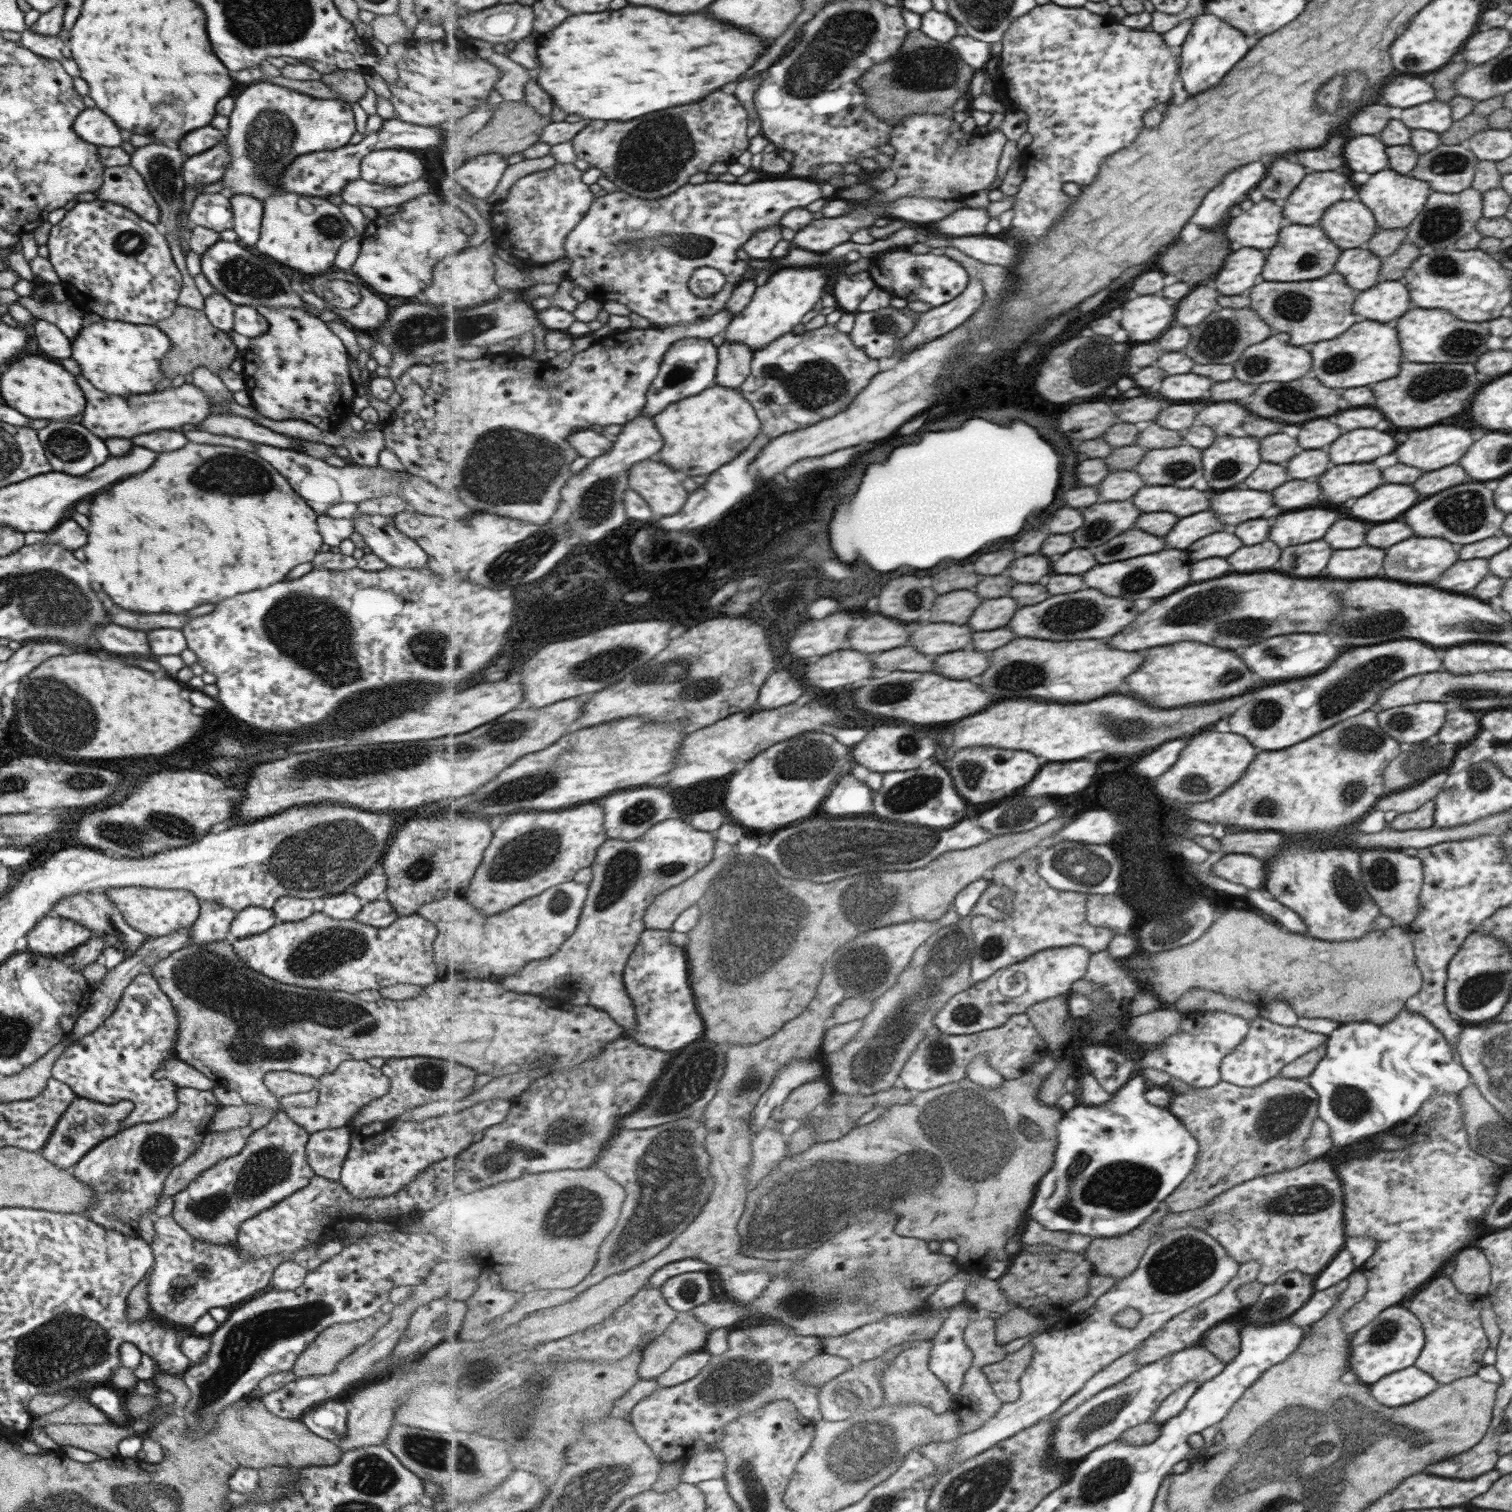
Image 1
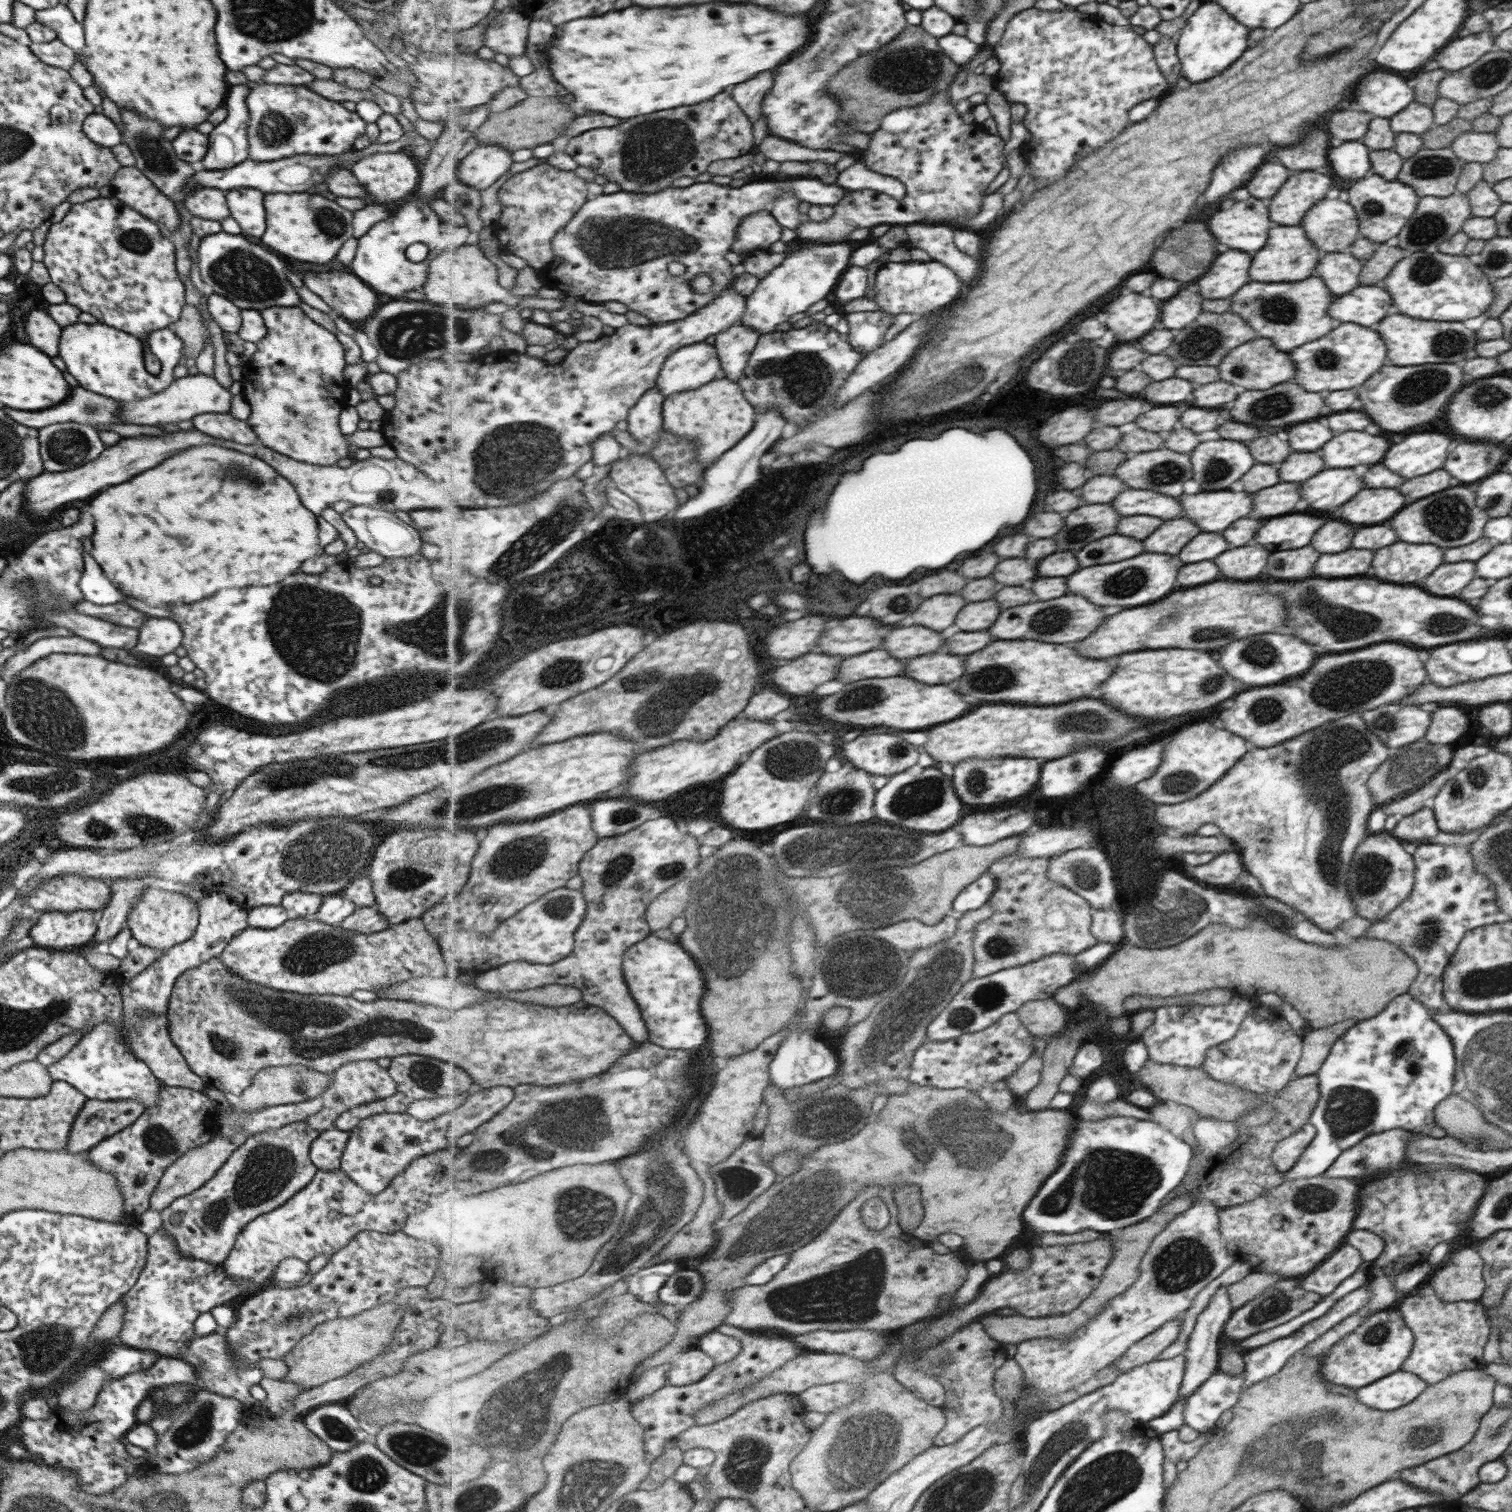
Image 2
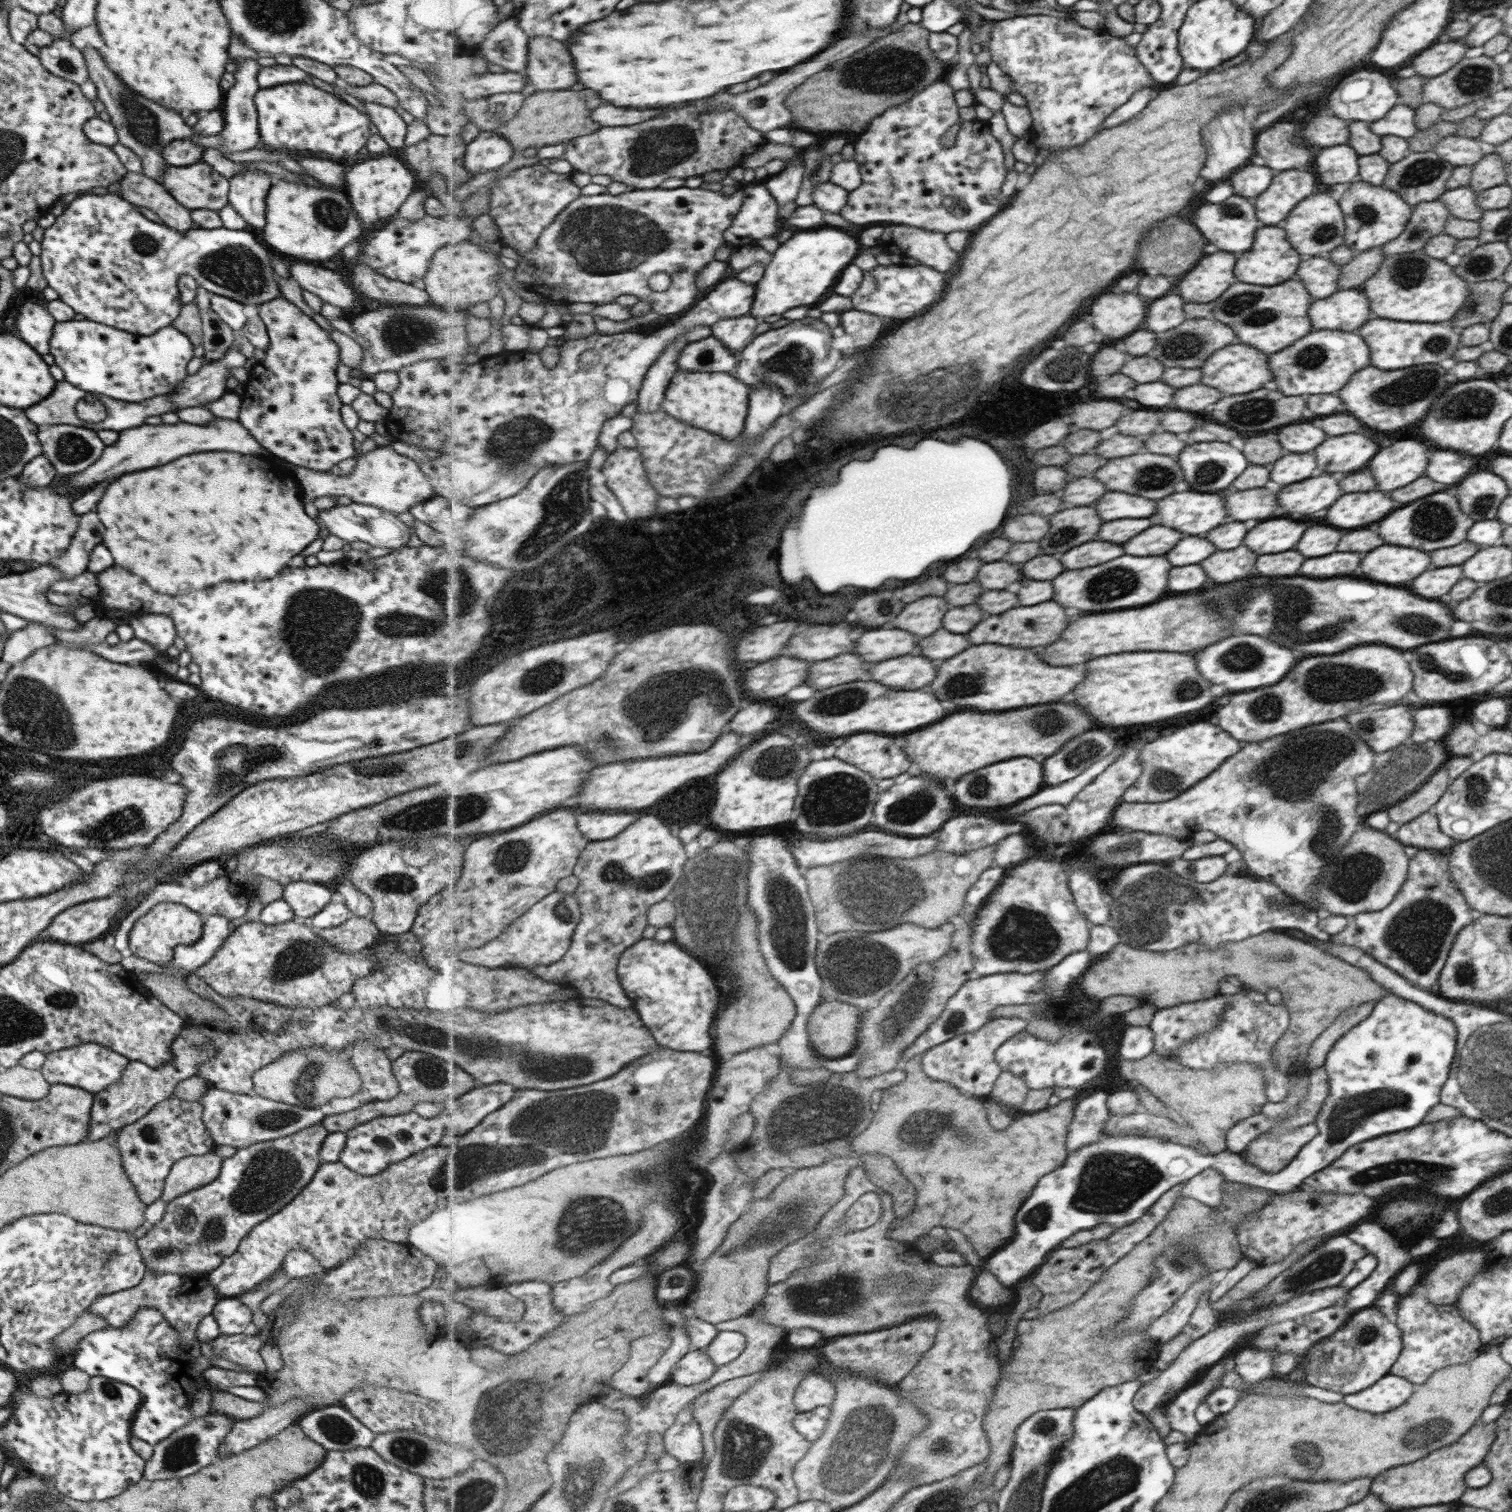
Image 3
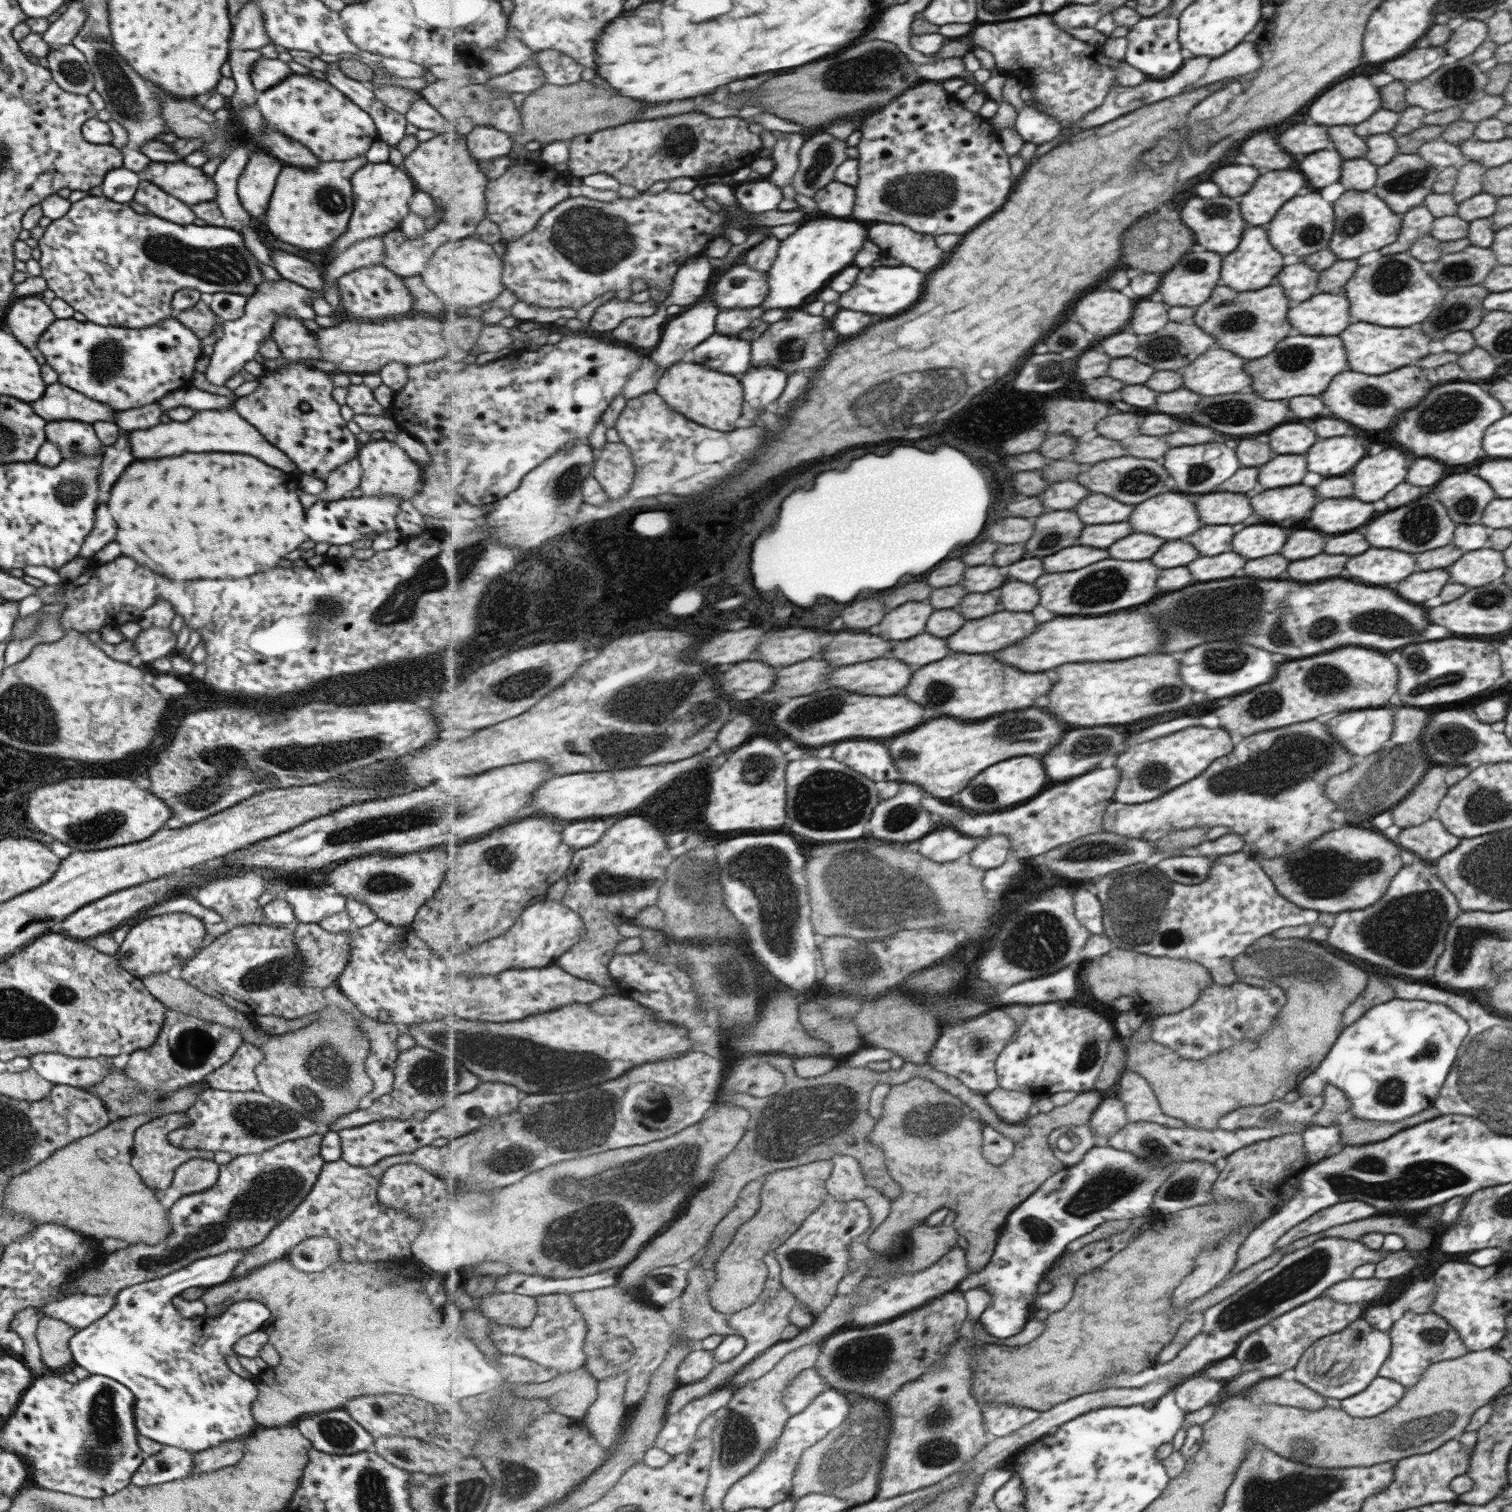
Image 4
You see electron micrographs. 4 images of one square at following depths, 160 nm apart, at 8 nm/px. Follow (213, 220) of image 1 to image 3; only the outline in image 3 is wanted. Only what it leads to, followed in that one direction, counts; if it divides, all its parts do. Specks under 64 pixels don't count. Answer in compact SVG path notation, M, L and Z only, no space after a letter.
M203 161L185 167L165 166L161 186L187 210L219 211L227 202L228 180Z

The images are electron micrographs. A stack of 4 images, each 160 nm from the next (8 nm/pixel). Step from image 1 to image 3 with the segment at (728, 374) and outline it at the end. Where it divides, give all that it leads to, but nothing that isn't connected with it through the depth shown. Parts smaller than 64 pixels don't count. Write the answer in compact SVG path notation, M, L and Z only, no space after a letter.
M753 315L731 317L720 320L712 326L712 334L722 340L728 349L737 356L741 356L744 348L752 342L755 328L759 321Z

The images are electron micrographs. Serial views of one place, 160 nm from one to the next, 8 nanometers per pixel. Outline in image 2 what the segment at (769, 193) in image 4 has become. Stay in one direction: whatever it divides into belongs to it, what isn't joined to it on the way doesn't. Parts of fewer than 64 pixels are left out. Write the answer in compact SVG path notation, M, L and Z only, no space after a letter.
M769 210L755 211L742 220L738 240L732 251L746 255L753 251L769 250L771 244L781 241L781 230L781 224Z

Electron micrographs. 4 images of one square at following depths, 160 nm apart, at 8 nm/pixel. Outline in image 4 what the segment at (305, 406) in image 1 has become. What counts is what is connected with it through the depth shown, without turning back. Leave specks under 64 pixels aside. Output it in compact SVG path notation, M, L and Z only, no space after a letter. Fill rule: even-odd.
M282 314L273 323L269 337L278 346L280 356L289 360L287 365L276 368L267 375L257 377L256 379L259 381L257 388L244 397L237 397L233 408L251 426L255 426L259 430L259 434L271 446L284 452L284 455L296 466L297 474L301 472L301 474L323 480L334 468L357 456L359 443L355 439L355 435L346 429L346 422L340 417L340 406L331 399L331 390L334 386L330 374L307 366L307 362L310 360L320 360L320 352L316 347L316 340L312 336L312 332L303 327L300 319ZM301 402L309 404L307 411L303 412L299 409Z

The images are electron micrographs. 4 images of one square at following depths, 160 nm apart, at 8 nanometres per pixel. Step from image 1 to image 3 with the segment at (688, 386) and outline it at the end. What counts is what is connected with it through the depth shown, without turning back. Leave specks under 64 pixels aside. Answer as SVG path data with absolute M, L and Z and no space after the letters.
M715 335L689 343L680 354L678 372L731 372L735 370L741 356L734 355L731 349Z

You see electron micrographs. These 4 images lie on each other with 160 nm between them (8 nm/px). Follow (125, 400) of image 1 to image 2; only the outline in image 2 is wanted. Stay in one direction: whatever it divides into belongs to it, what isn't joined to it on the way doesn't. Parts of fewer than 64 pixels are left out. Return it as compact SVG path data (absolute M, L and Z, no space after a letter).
M195 373L174 378L161 392L135 401L118 401L121 404L123 424L173 424L181 420L191 420L197 414L205 412L227 413L230 407L231 393L219 386L212 376Z

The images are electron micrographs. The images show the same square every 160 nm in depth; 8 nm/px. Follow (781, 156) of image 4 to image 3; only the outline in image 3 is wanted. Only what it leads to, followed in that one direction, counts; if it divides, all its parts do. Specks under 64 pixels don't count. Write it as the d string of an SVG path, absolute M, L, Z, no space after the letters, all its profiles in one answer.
M795 159L794 161L788 161L786 168L780 173L769 177L765 186L768 190L771 190L773 196L777 196L779 206L782 207L787 202L797 198L805 172L804 161Z

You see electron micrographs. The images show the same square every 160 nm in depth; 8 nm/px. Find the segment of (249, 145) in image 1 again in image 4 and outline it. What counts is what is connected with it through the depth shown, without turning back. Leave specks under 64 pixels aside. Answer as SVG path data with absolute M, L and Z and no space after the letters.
M291 73L285 76L283 80L277 82L262 90L256 96L256 107L261 113L262 120L265 124L272 126L275 130L281 132L285 136L296 140L302 144L313 154L325 162L325 160L351 160L358 156L364 156L367 149L373 142L379 140L373 119L361 110L353 101L350 101L342 92L339 92L333 82L328 79L320 80L309 75L300 75Z

